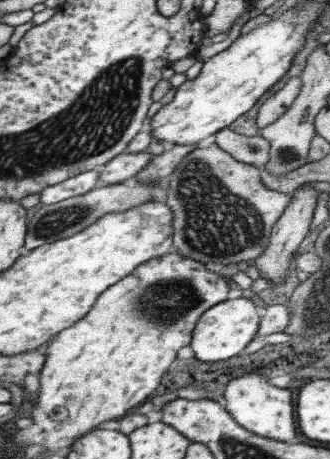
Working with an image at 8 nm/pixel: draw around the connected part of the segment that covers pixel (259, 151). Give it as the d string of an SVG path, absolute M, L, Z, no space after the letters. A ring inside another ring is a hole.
M224 127L214 133L214 143L236 161L252 165L257 169L262 168L268 161L270 144L260 135L242 135L232 131L229 127Z

